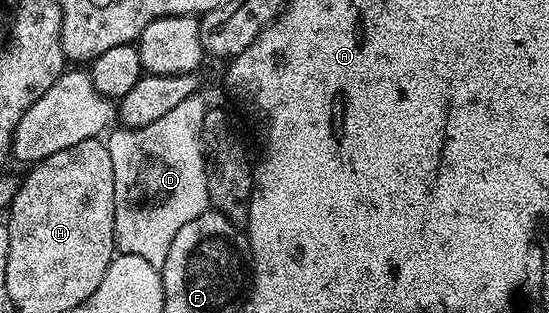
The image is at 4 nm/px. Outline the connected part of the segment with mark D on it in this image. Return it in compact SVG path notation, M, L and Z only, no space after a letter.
M197 93L186 97L159 121L145 127L113 130L106 139L114 165L116 251L142 257L157 269L164 266L170 241L174 241L178 229L210 207L204 147L200 143L202 121L210 107L202 96Z

